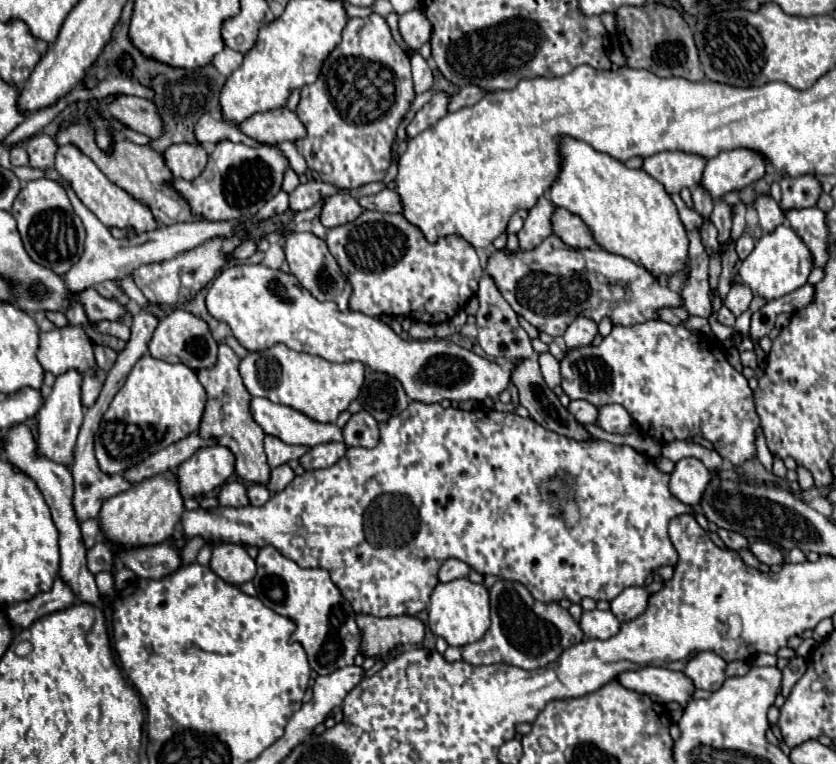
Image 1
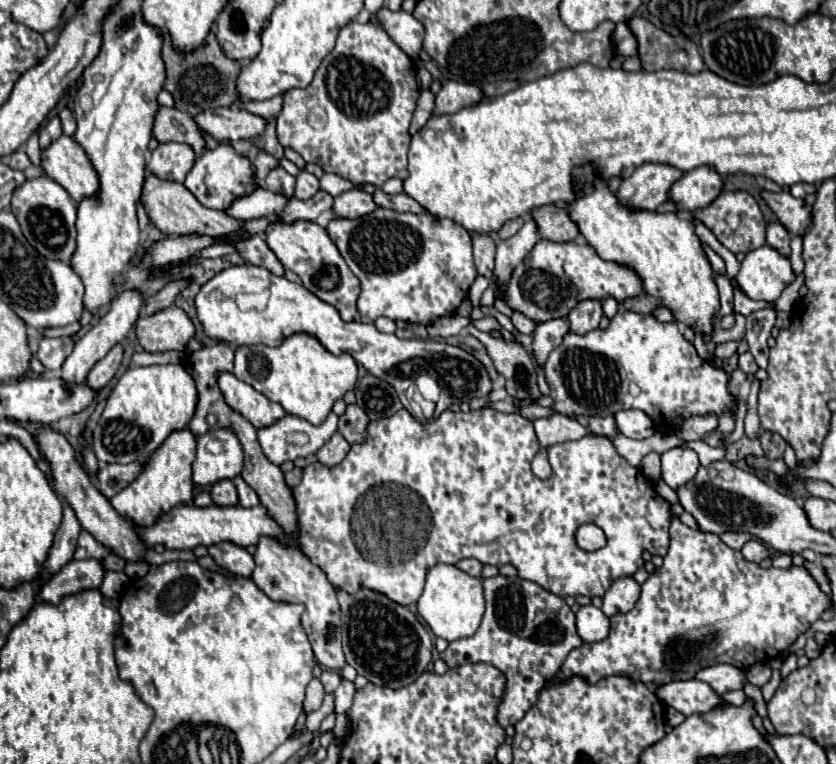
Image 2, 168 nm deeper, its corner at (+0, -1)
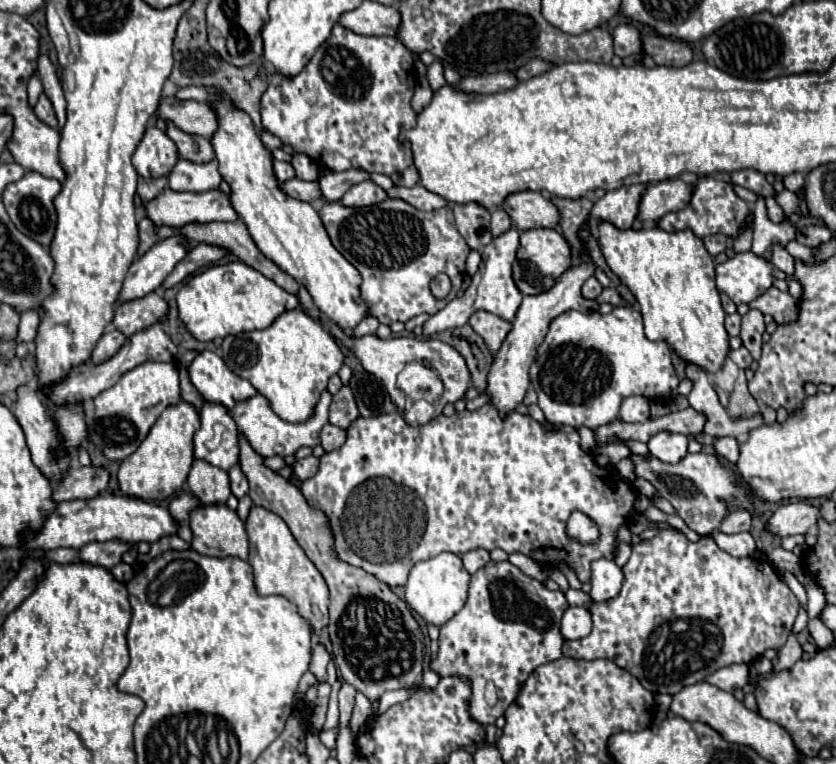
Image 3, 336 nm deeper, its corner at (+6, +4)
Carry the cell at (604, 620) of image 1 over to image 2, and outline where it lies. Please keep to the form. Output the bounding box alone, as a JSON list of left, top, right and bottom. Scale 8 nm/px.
[576,606,610,642]

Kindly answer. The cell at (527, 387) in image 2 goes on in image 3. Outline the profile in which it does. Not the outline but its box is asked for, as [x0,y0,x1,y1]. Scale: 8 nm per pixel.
[470,311,510,353]

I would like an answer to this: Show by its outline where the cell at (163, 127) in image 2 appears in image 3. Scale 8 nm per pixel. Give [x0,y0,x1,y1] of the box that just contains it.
[166,123,214,163]

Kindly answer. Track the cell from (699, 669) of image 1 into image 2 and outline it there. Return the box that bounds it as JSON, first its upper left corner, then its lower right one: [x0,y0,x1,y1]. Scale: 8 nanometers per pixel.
[696,664,744,694]

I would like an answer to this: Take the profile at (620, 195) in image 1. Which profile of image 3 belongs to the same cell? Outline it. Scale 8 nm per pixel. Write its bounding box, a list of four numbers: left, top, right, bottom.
[598,223,730,373]

